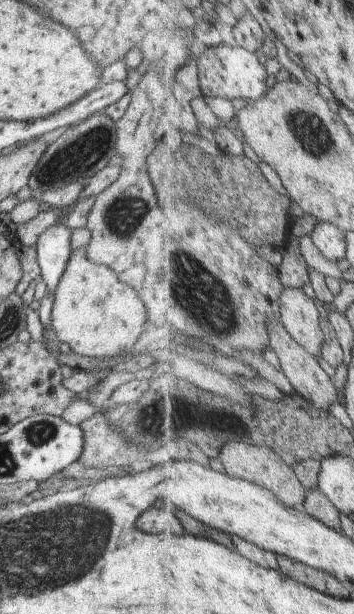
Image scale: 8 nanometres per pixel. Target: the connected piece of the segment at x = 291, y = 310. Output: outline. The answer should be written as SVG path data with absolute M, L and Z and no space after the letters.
M284 287L280 296L279 314L288 333L315 358L321 357L326 334L315 299L300 288Z

